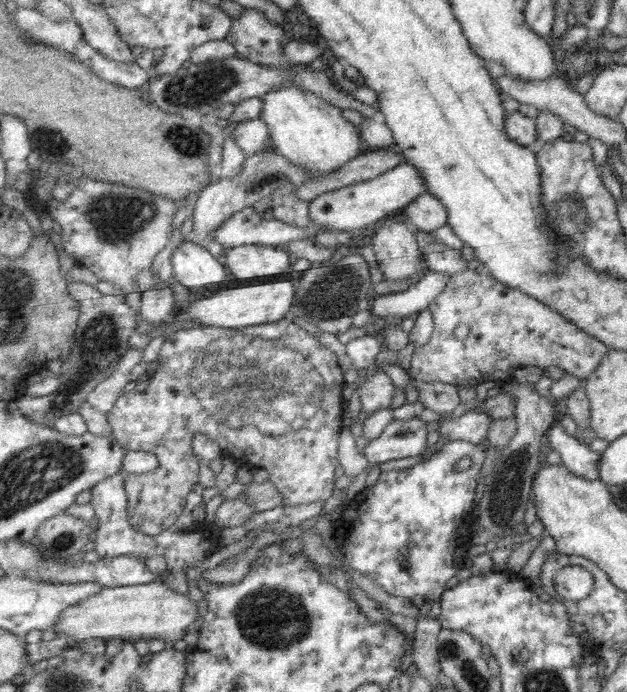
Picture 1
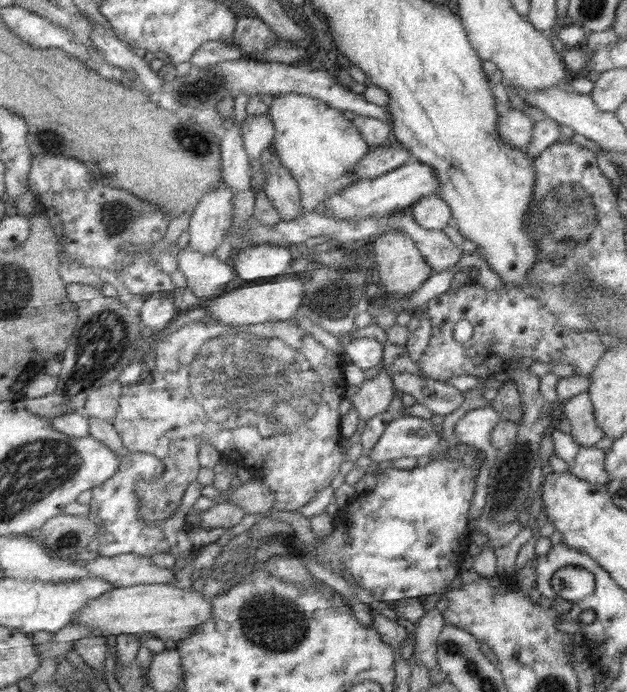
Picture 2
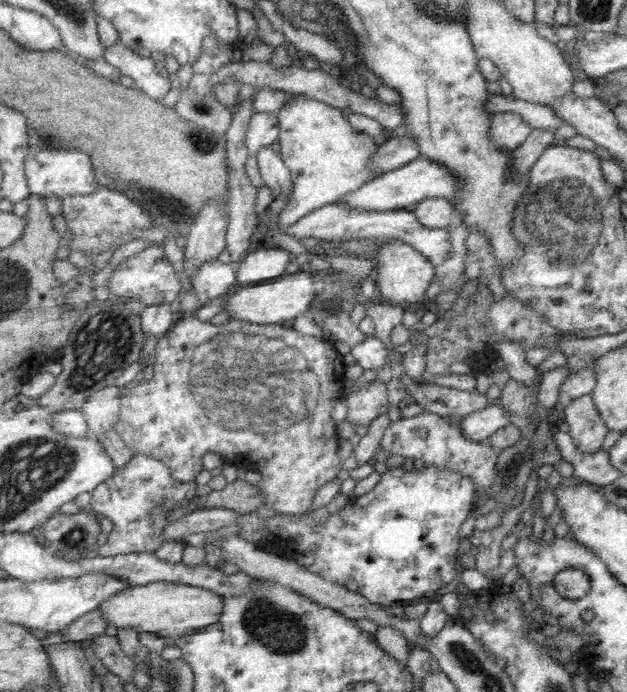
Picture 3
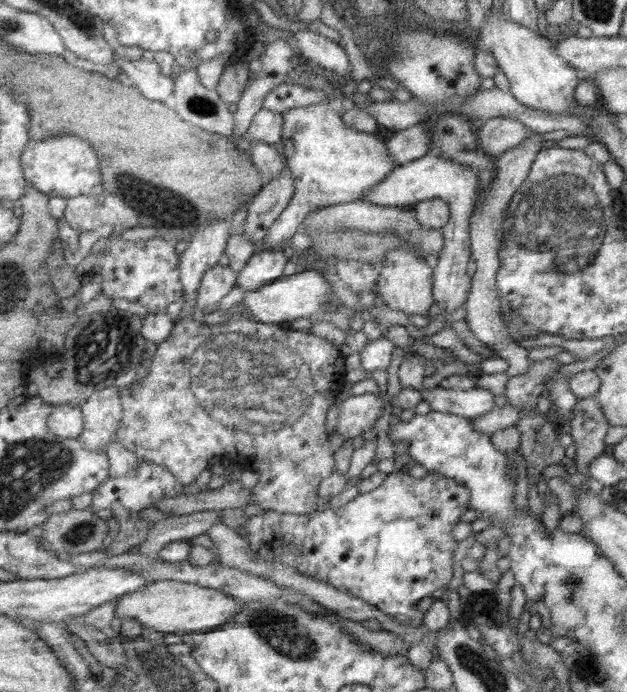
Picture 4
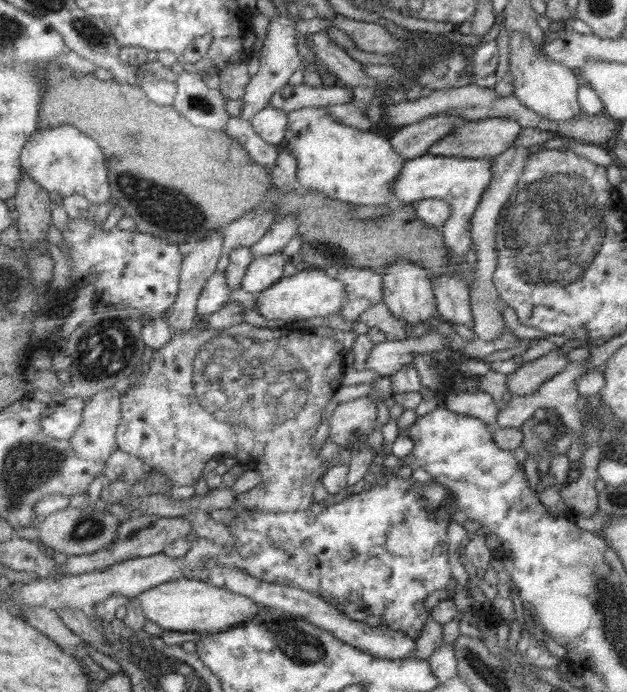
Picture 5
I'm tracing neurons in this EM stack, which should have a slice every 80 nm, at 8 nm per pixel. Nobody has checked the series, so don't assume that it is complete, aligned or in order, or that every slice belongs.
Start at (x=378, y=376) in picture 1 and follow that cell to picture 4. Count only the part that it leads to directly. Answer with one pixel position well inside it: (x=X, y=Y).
(x=359, y=413)

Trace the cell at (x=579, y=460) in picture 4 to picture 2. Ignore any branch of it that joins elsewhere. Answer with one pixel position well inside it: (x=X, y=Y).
(x=579, y=413)

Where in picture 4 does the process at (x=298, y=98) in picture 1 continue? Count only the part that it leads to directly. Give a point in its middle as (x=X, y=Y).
(x=332, y=164)

